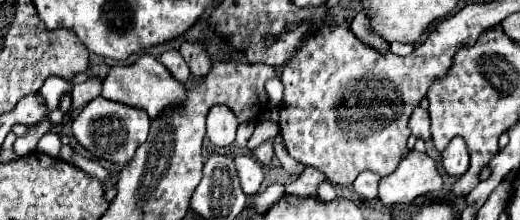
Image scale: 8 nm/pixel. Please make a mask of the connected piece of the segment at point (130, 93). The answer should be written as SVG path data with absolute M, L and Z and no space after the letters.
M151 55L139 57L133 65L117 65L111 67L107 79L103 81L101 95L105 99L113 99L117 103L145 109L151 119L159 117L159 111L165 111L171 103L179 103L183 99L183 85L171 77L171 73Z

